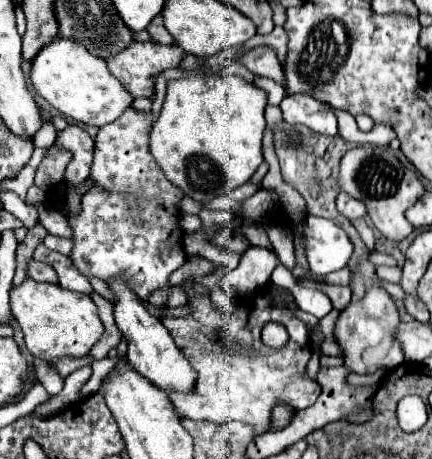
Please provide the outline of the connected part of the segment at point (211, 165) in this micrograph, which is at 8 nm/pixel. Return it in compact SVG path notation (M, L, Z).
M203 74L203 76L169 80L161 114L151 128L149 152L175 186L179 186L193 200L207 204L209 200L245 184L263 162L261 140L265 132L265 116L263 116L265 106L267 106L267 92L255 84L249 84L241 76Z

